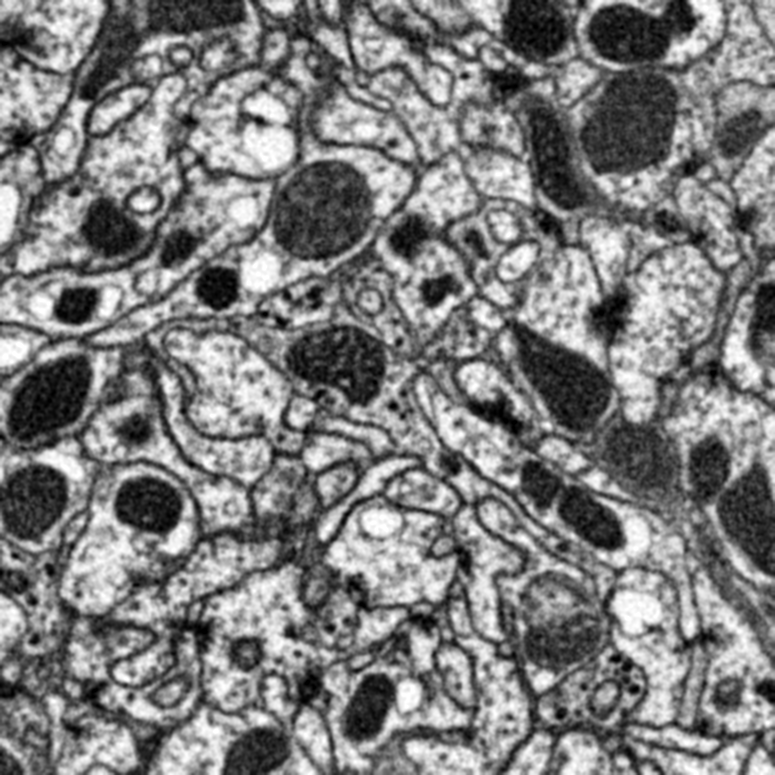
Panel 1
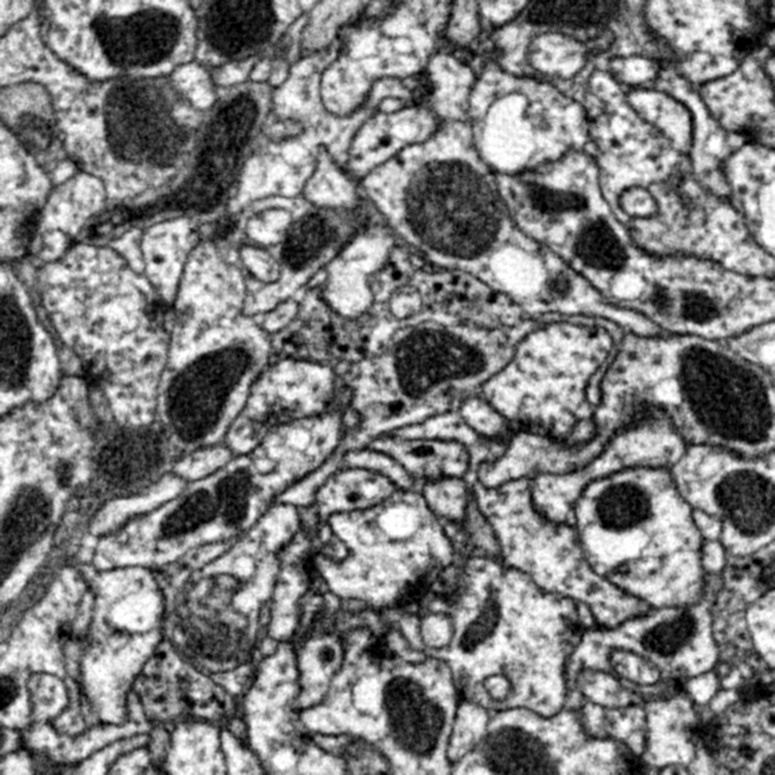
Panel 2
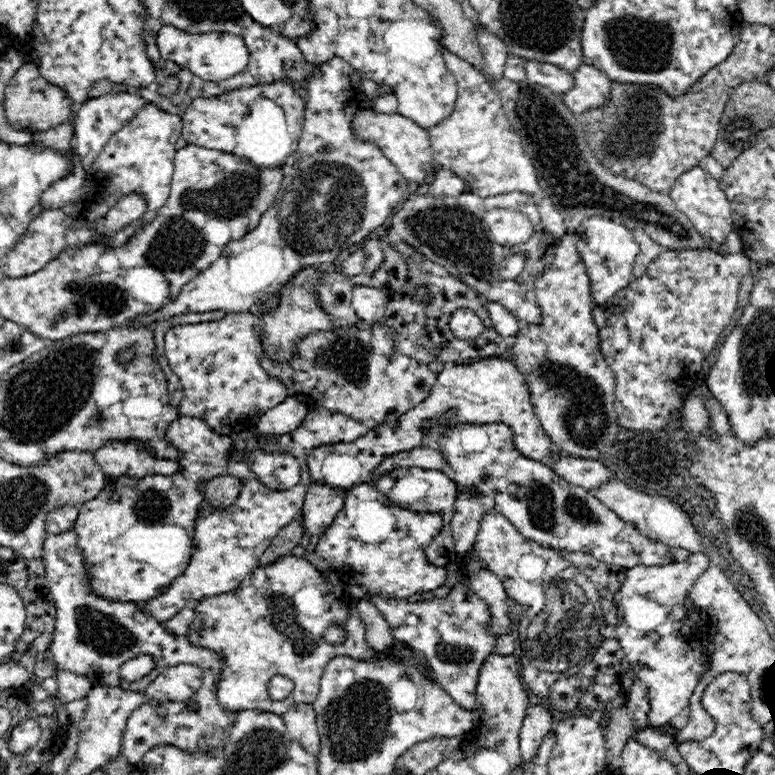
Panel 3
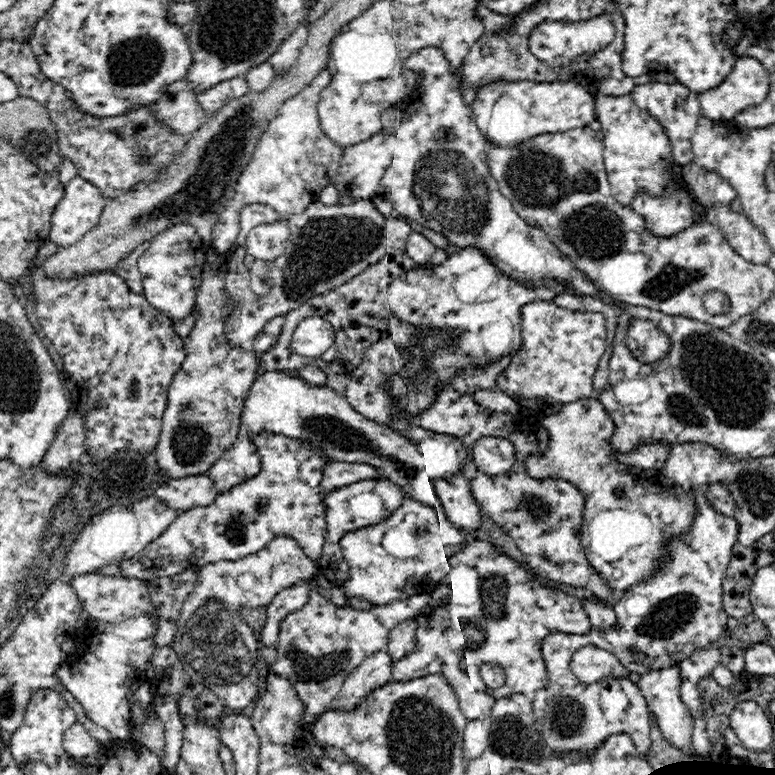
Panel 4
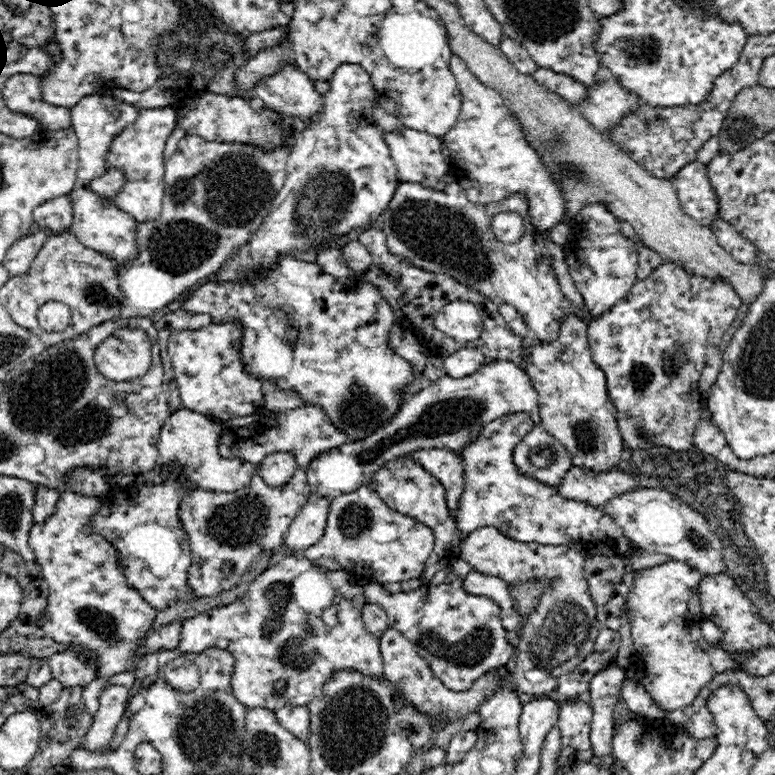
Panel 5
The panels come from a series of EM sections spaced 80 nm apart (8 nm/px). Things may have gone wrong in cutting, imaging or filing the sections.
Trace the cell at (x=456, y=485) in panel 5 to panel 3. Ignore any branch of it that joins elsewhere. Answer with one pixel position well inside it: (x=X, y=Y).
(x=423, y=458)

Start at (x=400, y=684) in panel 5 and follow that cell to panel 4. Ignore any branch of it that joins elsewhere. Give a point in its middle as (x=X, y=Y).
(x=377, y=671)

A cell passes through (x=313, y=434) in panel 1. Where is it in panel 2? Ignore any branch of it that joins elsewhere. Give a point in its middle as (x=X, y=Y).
(x=424, y=459)

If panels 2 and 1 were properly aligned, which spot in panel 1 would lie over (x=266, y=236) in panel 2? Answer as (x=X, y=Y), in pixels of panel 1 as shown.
(x=508, y=236)

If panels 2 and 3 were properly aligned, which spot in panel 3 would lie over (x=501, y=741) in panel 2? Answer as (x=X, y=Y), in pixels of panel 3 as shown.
(x=273, y=741)

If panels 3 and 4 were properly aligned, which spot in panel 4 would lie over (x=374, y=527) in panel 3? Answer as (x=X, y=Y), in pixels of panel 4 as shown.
(x=402, y=541)

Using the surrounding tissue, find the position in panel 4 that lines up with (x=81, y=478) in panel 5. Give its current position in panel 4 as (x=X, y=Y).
(x=691, y=464)

